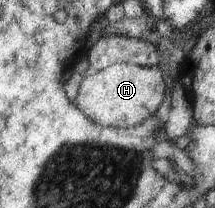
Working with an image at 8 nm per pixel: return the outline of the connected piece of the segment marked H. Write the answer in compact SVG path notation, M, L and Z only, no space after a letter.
M119 63L79 81L76 105L93 122L104 127L135 128L148 121L162 107L166 99L166 79L158 68L145 68L138 64Z

